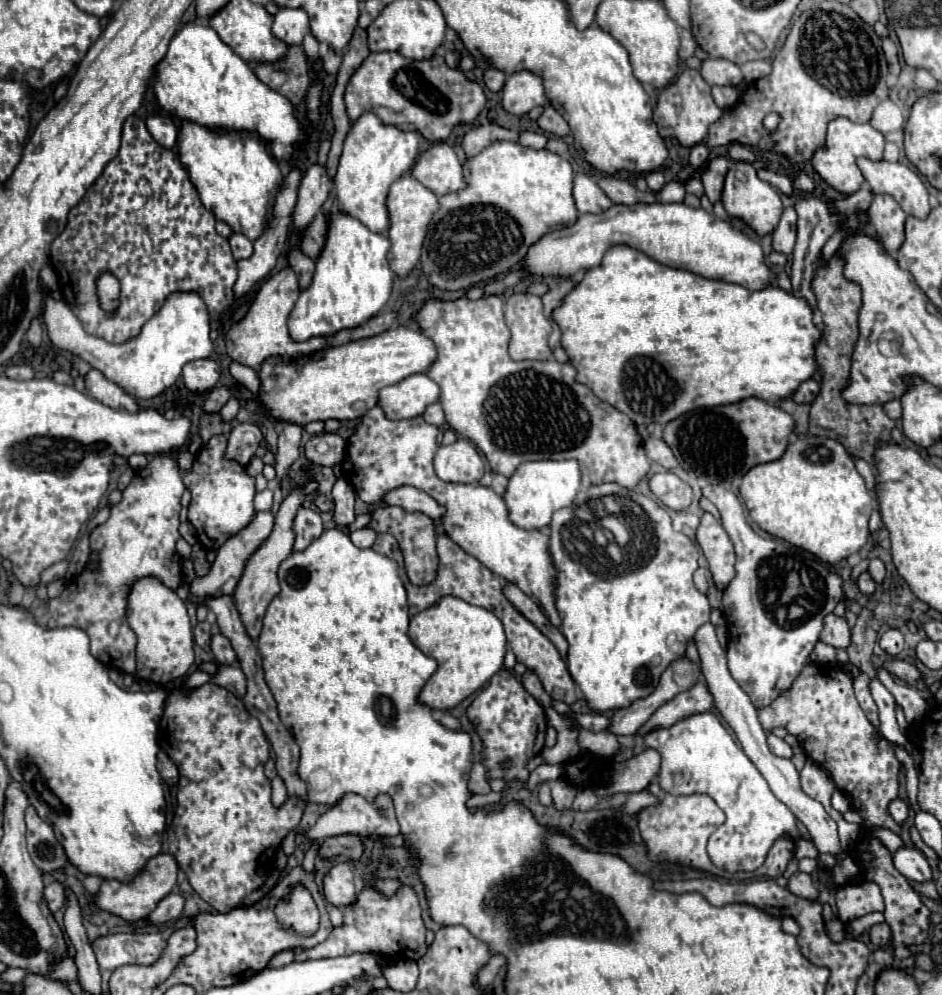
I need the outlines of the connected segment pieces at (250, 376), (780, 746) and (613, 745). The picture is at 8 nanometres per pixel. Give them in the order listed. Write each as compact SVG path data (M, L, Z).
M232 361L232 363L230 363L230 373L232 373L232 377L234 377L238 383L246 385L252 393L256 393L256 391L258 391L260 381L258 381L256 371L252 371L250 367L246 367L246 365L238 363L238 361Z
M768 733L768 747L770 747L770 751L772 751L776 757L792 759L792 755L794 755L794 749L792 749L784 739L780 739L780 737L772 735L772 733Z
M580 729L578 743L580 743L580 749L584 753L590 751L590 753L598 755L600 759L610 759L620 749L618 737L612 731L594 733L594 731L588 731L588 729Z

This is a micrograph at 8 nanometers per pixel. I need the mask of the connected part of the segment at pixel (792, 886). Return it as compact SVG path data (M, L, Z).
M798 871L798 873L794 873L794 875L790 877L788 889L790 889L794 895L804 897L804 899L816 899L816 897L818 897L818 891L816 891L816 887L814 887L814 883L812 883L812 877L810 877L808 873L802 873L802 871Z

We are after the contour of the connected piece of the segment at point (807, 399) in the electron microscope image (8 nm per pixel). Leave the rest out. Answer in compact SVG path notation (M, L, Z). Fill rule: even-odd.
M808 379L808 381L800 383L800 387L794 391L792 399L794 399L796 403L812 403L814 397L818 395L818 391L820 391L820 385L818 385L814 379Z

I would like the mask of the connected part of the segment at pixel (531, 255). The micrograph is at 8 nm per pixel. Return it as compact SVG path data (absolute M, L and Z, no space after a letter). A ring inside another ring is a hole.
M638 203L632 207L612 205L608 211L604 211L600 215L580 215L572 227L552 231L550 235L544 235L534 247L530 247L530 251L526 255L526 267L532 275L570 277L578 269L596 267L602 261L606 249L610 249L612 245L628 245L628 247L634 247L634 249L646 253L648 257L652 257L654 261L658 261L662 265L686 269L686 271L692 271L706 279L738 283L746 289L764 289L774 283L774 271L768 265L768 261L762 253L762 247L754 239L750 239L742 231L734 229L730 221L718 219L714 213L706 213L704 209L692 209L684 203L652 203L652 205Z

